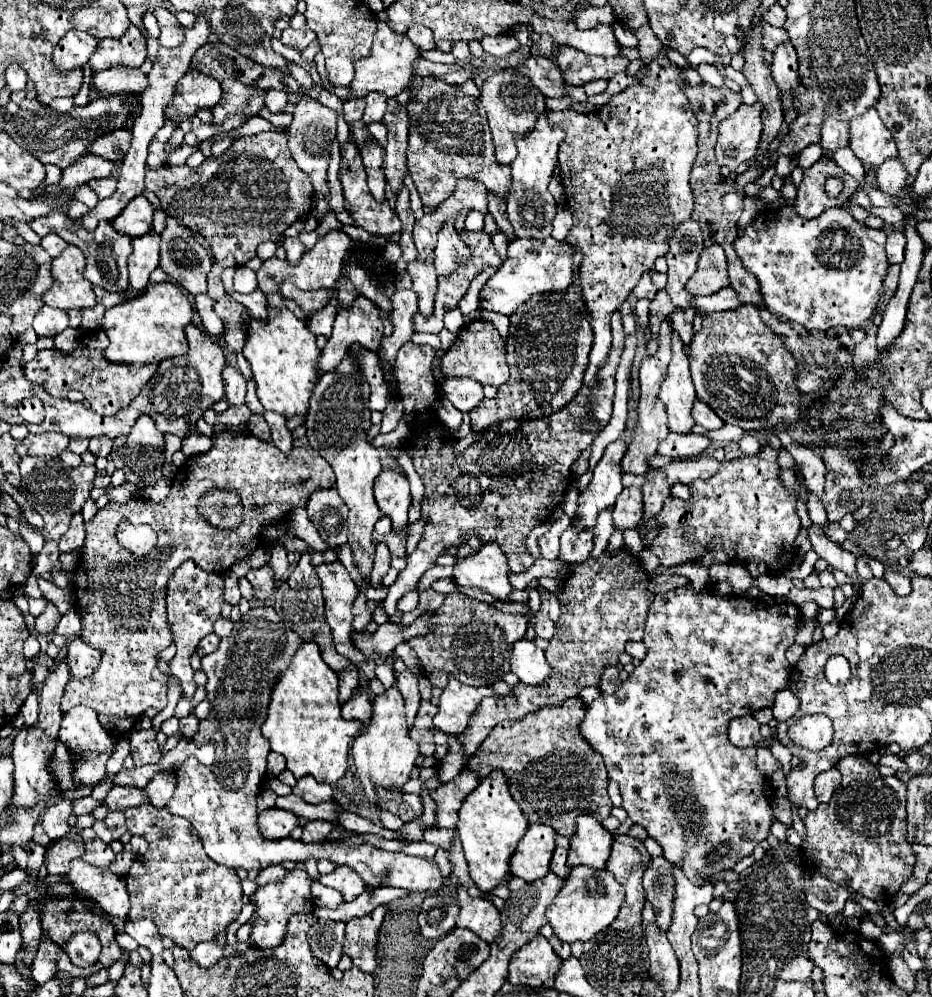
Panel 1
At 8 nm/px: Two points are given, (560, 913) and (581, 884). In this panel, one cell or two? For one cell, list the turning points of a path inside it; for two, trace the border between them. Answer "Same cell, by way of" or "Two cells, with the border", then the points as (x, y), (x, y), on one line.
Same cell, by way of (571, 913)

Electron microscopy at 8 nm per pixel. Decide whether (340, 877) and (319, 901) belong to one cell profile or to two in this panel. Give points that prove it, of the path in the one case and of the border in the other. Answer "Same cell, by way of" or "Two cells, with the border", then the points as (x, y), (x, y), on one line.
Two cells, with the border (318, 881), (320, 881), (322, 885), (335, 889), (337, 892), (340, 892), (341, 896), (344, 898), (344, 902)

